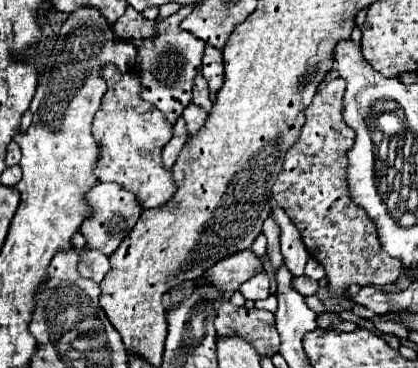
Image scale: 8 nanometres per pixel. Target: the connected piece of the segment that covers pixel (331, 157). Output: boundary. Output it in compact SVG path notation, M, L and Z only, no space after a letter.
M342 78L330 80L324 86L320 86L312 104L306 108L306 124L302 126L300 140L288 150L282 172L278 174L276 184L272 188L272 204L282 208L290 216L290 220L298 228L310 256L324 266L326 278L330 282L330 292L334 296L342 296L350 284L366 284L366 286L394 284L402 272L402 262L394 260L392 256L386 256L382 252L374 222L366 216L366 212L362 208L358 208L352 202L352 198L348 194L346 152L350 150L350 146L354 146L354 130L350 126L346 126L346 122L342 118L344 90L346 90L346 82Z

